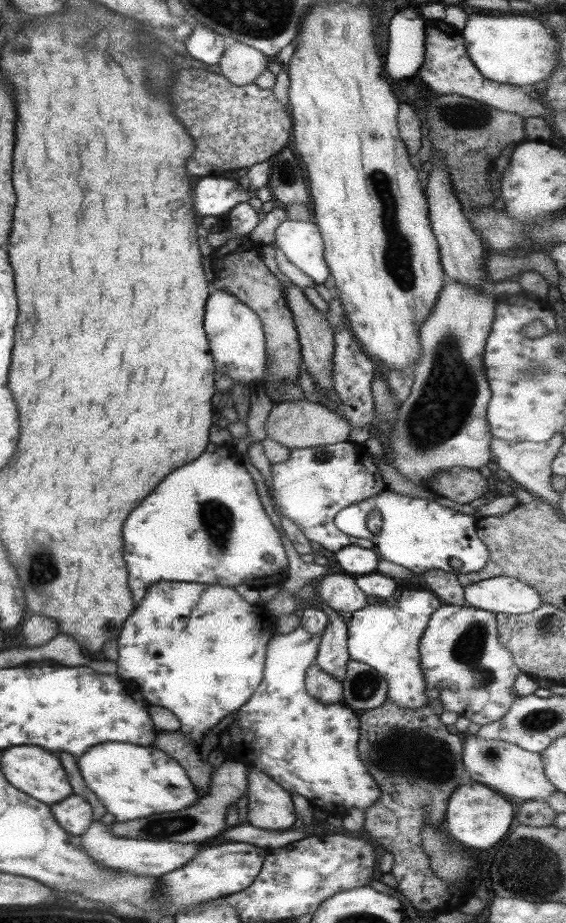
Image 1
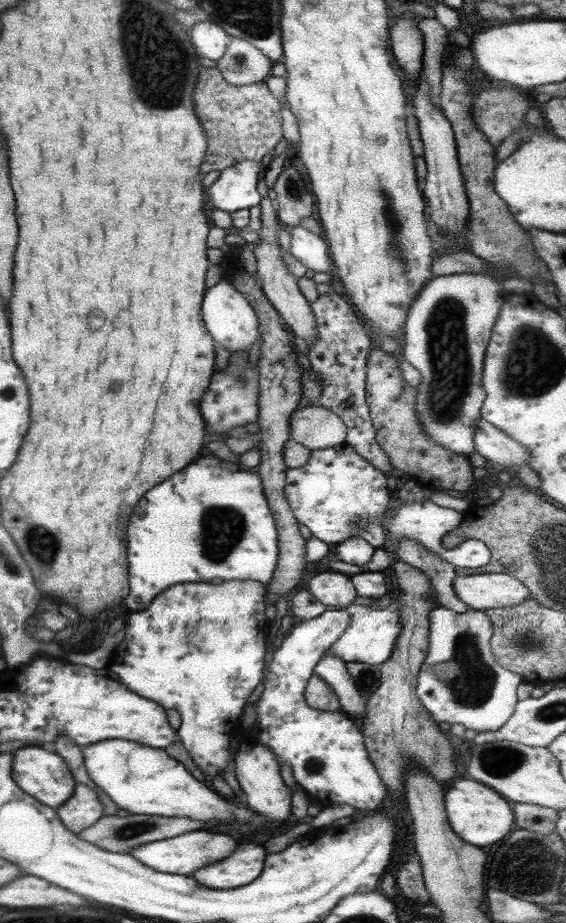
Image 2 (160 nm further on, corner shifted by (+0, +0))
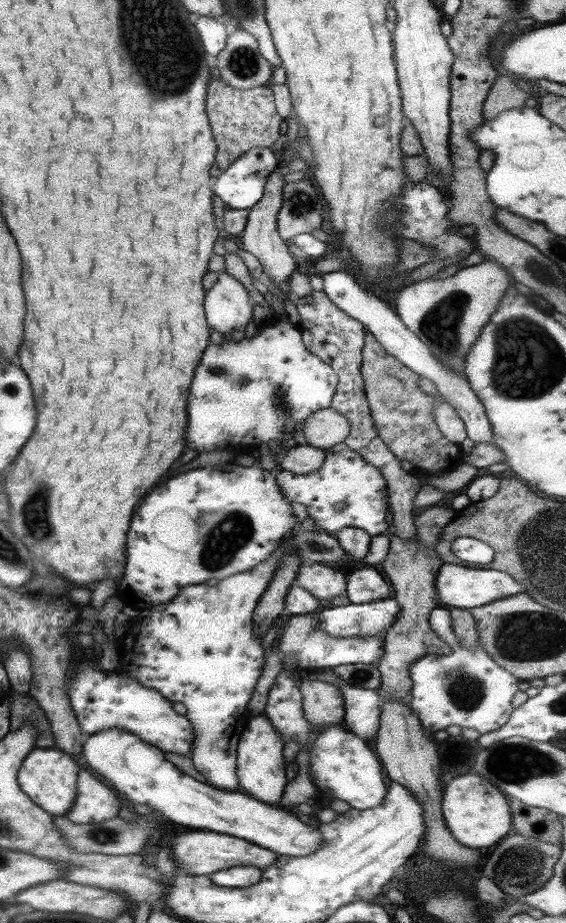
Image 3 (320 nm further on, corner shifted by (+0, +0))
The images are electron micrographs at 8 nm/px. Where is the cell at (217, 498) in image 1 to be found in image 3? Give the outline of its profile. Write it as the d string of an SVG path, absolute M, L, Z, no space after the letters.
M225 464L225 470L197 468L187 474L169 478L153 490L139 510L135 510L127 530L127 554L122 577L116 581L117 595L121 595L140 611L147 606L171 602L185 586L201 584L209 578L222 579L252 569L277 550L286 532L298 532L298 523L291 504L279 490L272 472L256 467Z

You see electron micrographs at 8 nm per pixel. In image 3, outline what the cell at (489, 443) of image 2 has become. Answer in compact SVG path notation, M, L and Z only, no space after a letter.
M340 270L322 274L321 277L324 295L341 309L341 312L360 322L366 332L375 337L375 340L389 356L397 359L411 372L430 380L435 385L436 392L442 396L442 400L453 408L453 411L457 413L457 416L463 422L466 438L475 444L479 444L479 442L481 444L493 444L493 432L484 414L483 405L477 400L464 375L447 368L437 357L434 357L434 354L425 346L425 343L421 342L401 322L395 311L391 310L379 297L369 293L369 291L367 292L367 289L355 277Z

